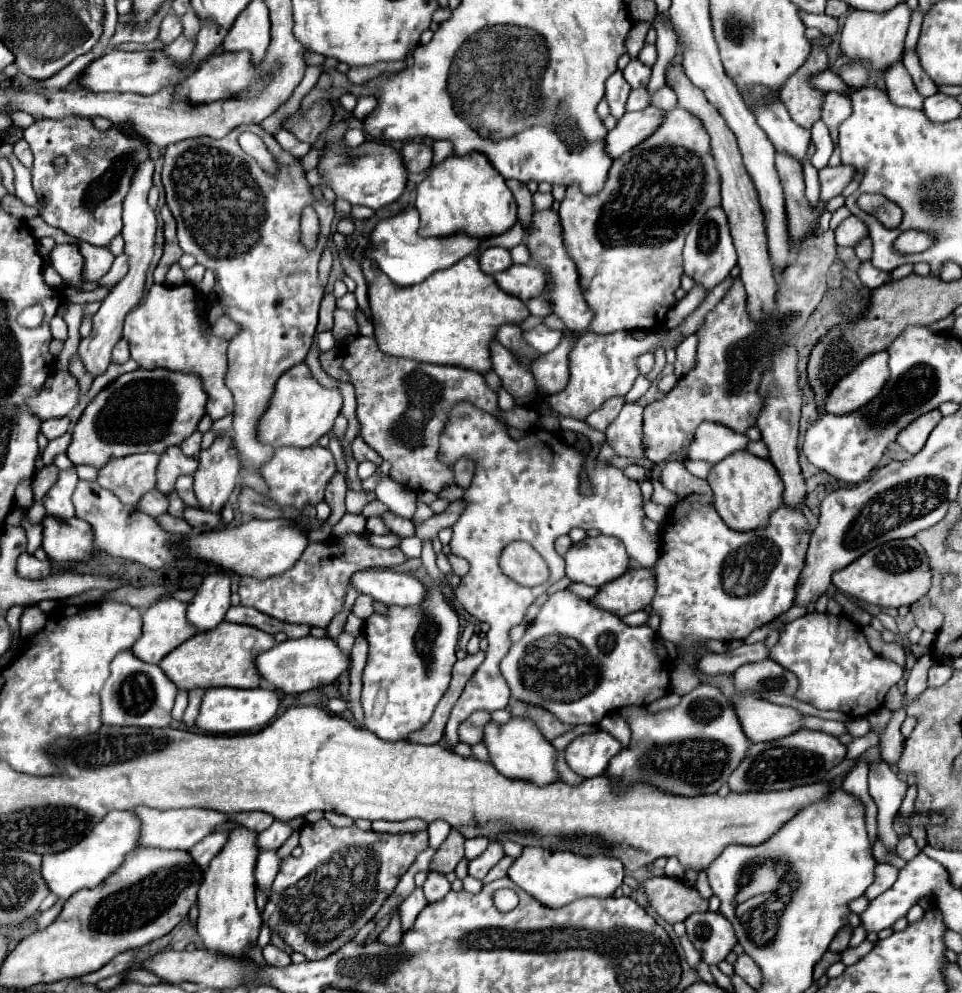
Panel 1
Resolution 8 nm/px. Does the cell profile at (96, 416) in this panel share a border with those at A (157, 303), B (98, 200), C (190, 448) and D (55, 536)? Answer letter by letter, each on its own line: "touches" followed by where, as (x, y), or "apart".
A: touches (187, 372)
B: apart
C: touches (188, 436)
D: apart

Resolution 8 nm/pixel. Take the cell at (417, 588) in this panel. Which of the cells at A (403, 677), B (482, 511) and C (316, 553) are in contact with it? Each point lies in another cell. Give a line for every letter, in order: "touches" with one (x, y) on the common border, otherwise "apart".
A: touches (416, 606)
B: apart
C: touches (357, 571)

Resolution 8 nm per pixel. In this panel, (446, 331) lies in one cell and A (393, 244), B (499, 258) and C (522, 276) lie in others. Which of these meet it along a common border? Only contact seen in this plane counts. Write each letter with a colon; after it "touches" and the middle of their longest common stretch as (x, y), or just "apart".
A: touches (418, 282)
B: touches (481, 268)
C: touches (505, 290)

